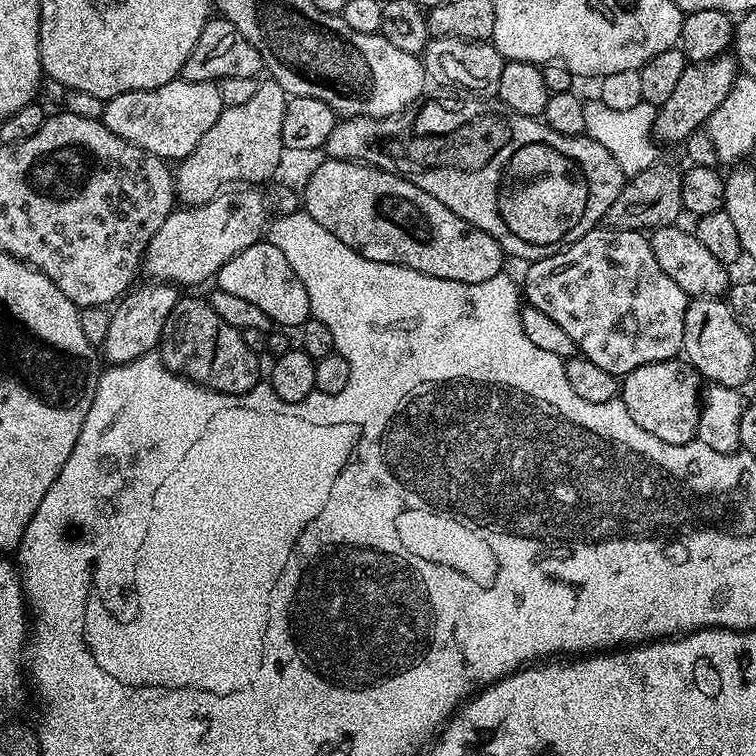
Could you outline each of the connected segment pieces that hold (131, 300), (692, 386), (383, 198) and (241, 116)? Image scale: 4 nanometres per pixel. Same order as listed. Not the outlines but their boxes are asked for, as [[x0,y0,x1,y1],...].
[[102,282,181,365],[622,359,702,444],[302,158,506,284],[175,78,288,206]]

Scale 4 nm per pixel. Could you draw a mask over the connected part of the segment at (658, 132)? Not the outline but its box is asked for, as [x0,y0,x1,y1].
[655,54,738,145]

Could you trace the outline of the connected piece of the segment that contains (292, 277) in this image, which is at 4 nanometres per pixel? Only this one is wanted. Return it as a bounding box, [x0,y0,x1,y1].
[214,242,312,330]

